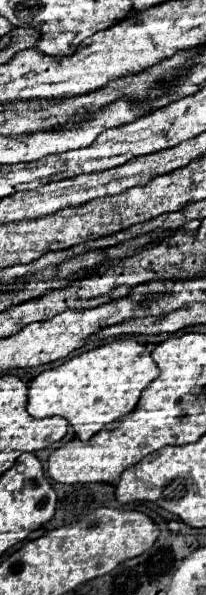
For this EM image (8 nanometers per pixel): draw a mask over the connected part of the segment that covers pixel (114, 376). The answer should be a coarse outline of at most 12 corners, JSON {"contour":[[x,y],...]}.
{"contour":[[134,339],[42,371],[32,417],[60,415],[88,441],[156,379]]}

